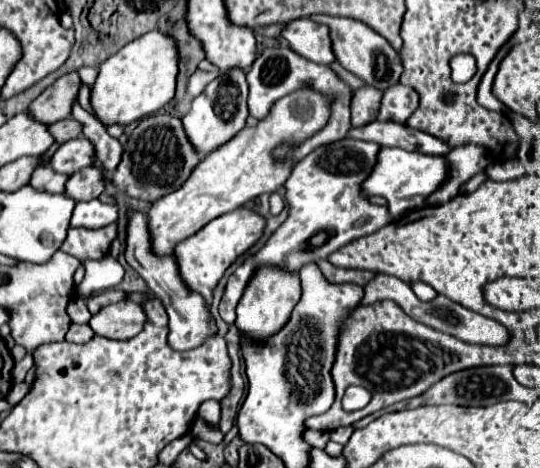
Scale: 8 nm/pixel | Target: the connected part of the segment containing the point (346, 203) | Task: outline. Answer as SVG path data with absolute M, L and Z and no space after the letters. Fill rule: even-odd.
M342 139L334 145L326 145L324 149L316 149L304 161L294 165L290 173L290 181L286 181L286 201L290 203L290 215L282 223L282 227L270 237L270 241L250 259L246 259L228 279L226 291L220 301L220 317L232 325L236 319L236 305L242 297L244 287L248 285L252 273L262 265L278 265L288 271L300 271L302 265L318 261L320 257L328 257L354 237L362 237L374 233L390 223L387 206L372 205L366 193L360 189L362 181L368 179L376 165L380 145L358 141L358 139ZM324 231L324 241L312 241L316 233Z

